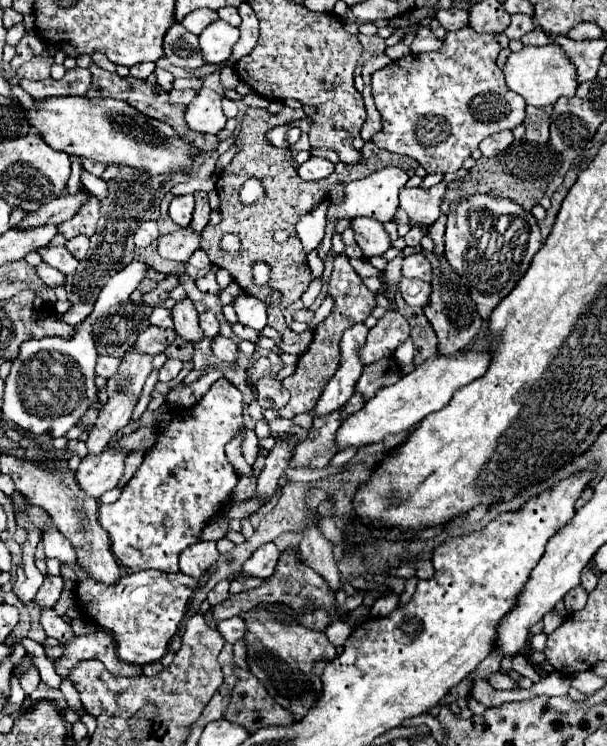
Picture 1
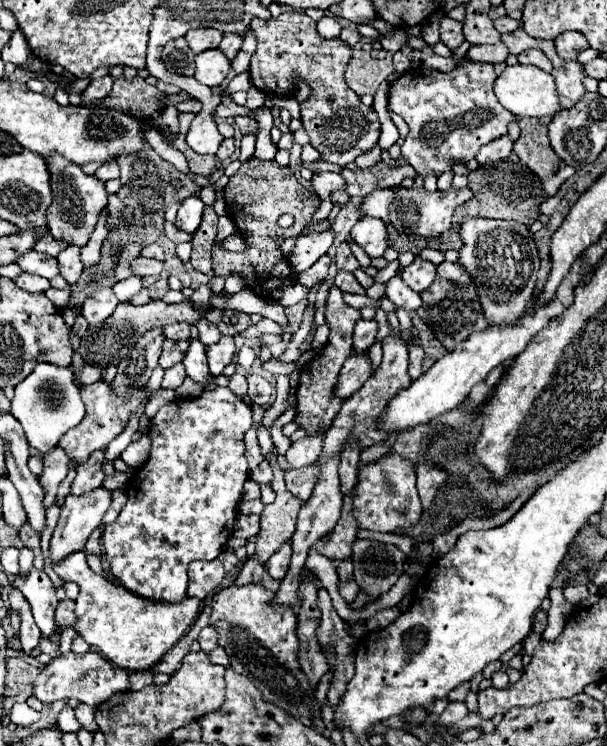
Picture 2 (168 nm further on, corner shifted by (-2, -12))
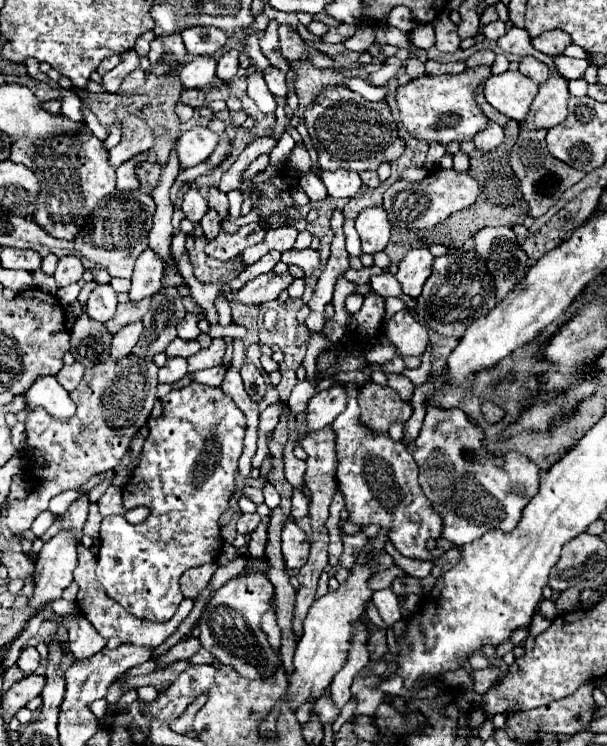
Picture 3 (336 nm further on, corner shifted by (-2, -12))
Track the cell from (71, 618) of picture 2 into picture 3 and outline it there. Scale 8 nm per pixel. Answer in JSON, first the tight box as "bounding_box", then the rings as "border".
{"bounding_box":[60,614,106,658],"border":[[[70,614],[62,618],[60,624],[68,632],[68,648],[74,654],[74,658],[94,656],[106,646],[106,640],[94,630],[94,626],[84,616],[78,616],[72,620],[72,614]]]}

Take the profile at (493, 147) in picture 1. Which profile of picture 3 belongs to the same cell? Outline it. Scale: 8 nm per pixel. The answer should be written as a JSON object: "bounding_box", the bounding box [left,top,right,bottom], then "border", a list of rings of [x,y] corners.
{"bounding_box":[474,122,504,152],"border":[[[496,122],[488,124],[488,128],[484,132],[478,132],[474,144],[480,152],[492,152],[496,150],[500,144],[504,142],[504,128],[498,126]]]}

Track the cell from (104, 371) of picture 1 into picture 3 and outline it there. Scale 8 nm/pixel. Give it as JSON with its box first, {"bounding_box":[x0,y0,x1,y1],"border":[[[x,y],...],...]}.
{"bounding_box":[56,362,84,392],"border":[[[74,362],[74,364],[70,364],[70,366],[62,366],[62,370],[56,374],[56,378],[60,380],[60,384],[68,390],[68,392],[72,392],[78,384],[80,384],[80,380],[84,378],[84,366],[80,364],[80,362]]]}

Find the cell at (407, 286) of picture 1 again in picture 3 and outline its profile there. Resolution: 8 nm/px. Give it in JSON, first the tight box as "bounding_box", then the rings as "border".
{"bounding_box":[370,272,404,298],"border":[[[384,272],[384,274],[380,274],[380,276],[372,276],[370,286],[372,286],[372,290],[378,292],[382,298],[390,298],[390,296],[400,298],[400,296],[404,296],[400,282],[398,282],[398,280],[394,278],[394,274],[390,274],[390,272]]]}

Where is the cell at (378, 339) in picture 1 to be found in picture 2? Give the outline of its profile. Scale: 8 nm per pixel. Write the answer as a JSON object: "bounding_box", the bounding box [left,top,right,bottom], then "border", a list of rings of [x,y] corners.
{"bounding_box":[334,356,372,400],"border":[[[368,356],[346,358],[346,362],[340,370],[334,394],[340,400],[346,400],[348,396],[352,396],[356,390],[362,388],[362,384],[368,380],[368,376],[372,376],[372,364],[370,364]]]}

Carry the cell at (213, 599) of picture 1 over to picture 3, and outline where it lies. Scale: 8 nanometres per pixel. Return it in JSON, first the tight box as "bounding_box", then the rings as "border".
{"bounding_box":[198,572,280,680],"border":[[[262,572],[242,574],[228,580],[222,588],[214,592],[210,602],[206,604],[198,624],[200,624],[200,642],[206,650],[210,650],[220,664],[232,666],[240,676],[248,680],[268,680],[274,678],[280,654],[270,646],[264,630],[262,616],[270,610],[274,596],[272,582]]]}

